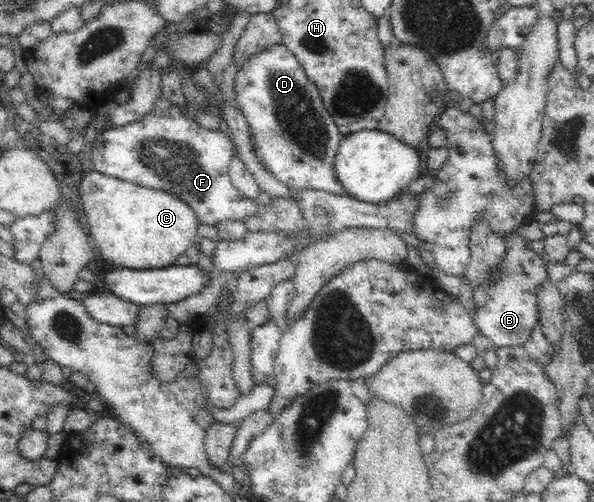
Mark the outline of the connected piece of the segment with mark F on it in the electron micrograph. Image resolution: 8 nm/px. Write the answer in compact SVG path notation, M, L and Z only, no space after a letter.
M161 96L156 100L153 110L139 122L111 127L97 133L91 156L93 168L97 172L176 194L195 211L201 225L217 227L221 222L230 220L247 224L249 218L257 218L262 201L247 198L233 186L228 172L231 159L236 151L231 139L229 133L221 129L211 131L211 129L201 127L197 121L183 115L181 107L171 105L165 97Z

